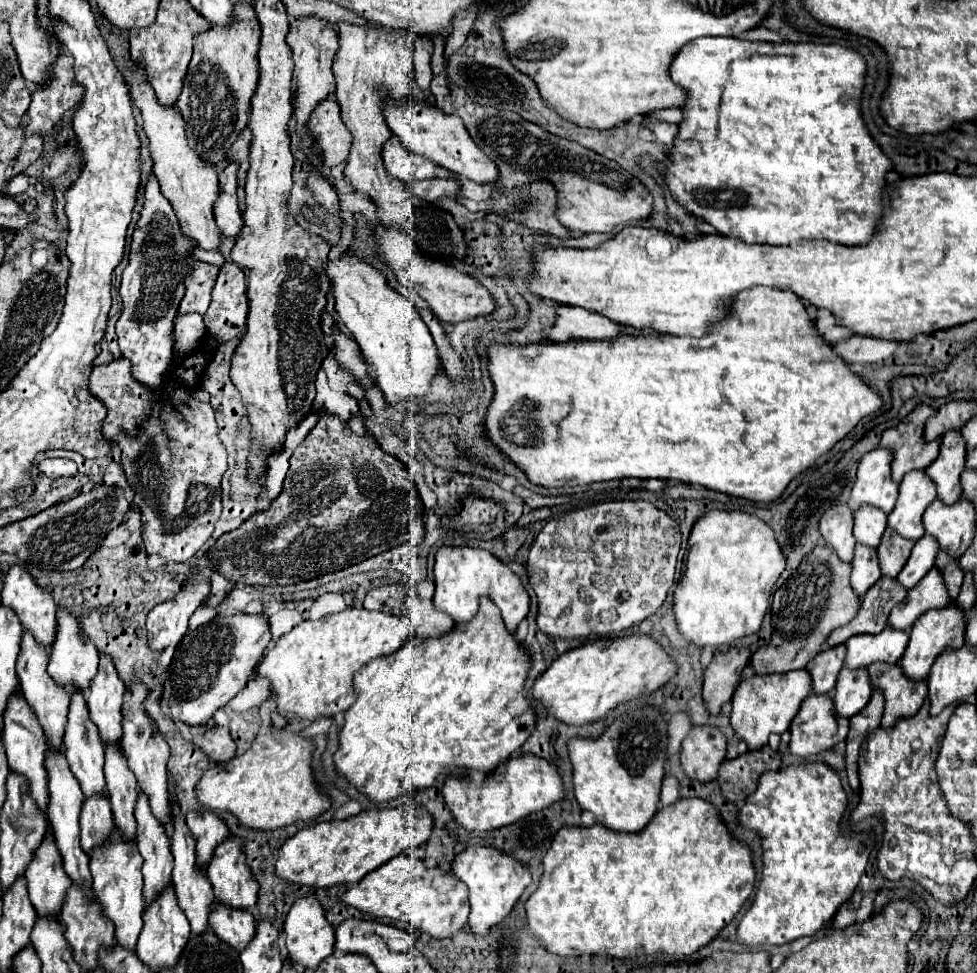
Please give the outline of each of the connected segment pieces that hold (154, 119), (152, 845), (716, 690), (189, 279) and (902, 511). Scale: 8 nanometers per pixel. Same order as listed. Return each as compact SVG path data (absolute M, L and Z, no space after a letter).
M131 62L129 82L131 82L131 92L133 92L135 106L143 114L143 130L145 130L145 134L149 138L149 144L151 144L153 174L161 184L161 192L171 202L171 206L173 206L173 210L175 210L175 214L179 218L181 230L199 248L219 250L223 236L221 236L221 230L217 228L217 224L213 220L213 204L215 204L215 200L219 196L217 168L203 162L189 148L187 138L185 138L185 122L183 122L181 114L177 110L165 108L165 106L161 106L157 102L153 88L145 82L145 76L141 76L141 72L135 68L133 62Z
M139 794L135 806L137 818L137 848L143 856L143 896L145 904L151 904L165 888L171 886L171 870L173 870L173 854L171 842L165 834L165 828L157 824L157 818L149 810L147 796Z
M731 648L727 654L715 654L705 670L703 702L711 714L719 714L741 680L741 672L749 662L747 648Z
M187 258L187 264L189 264L189 272L185 276L185 296L179 304L177 316L183 316L185 312L197 312L205 316L207 306L211 302L211 290L217 280L219 266L199 262L193 258Z
M921 470L909 472L899 484L899 498L895 510L889 514L889 528L899 536L917 542L925 534L921 516L935 498L935 484L929 482L929 476Z

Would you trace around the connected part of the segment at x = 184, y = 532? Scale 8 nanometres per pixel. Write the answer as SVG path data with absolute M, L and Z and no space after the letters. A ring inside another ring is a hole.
M127 358L93 366L87 390L107 408L103 436L121 446L121 464L135 492L133 502L143 516L147 554L185 562L209 542L213 524L221 516L221 476L227 470L227 452L217 438L211 404L193 398L177 402L161 390L149 392L131 376Z

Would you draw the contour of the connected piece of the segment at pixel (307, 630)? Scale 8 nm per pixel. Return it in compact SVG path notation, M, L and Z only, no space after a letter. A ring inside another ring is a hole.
M347 608L339 614L325 616L317 622L305 620L299 626L295 626L289 634L281 636L263 656L261 664L257 664L255 674L259 678L269 680L271 698L275 700L275 712L289 722L291 718L297 718L303 724L311 724L319 718L333 718L339 712L345 712L353 704L353 674L359 672L369 660L375 660L379 656L387 656L397 652L411 637L411 624L407 618L389 616L383 612L369 612L365 608Z

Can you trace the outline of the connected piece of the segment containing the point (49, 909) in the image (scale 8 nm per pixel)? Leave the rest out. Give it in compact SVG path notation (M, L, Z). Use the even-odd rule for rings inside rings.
M53 836L45 838L35 852L35 860L29 864L27 872L27 890L31 904L39 918L59 916L67 890L71 888L69 876L63 872L61 854L55 846Z

